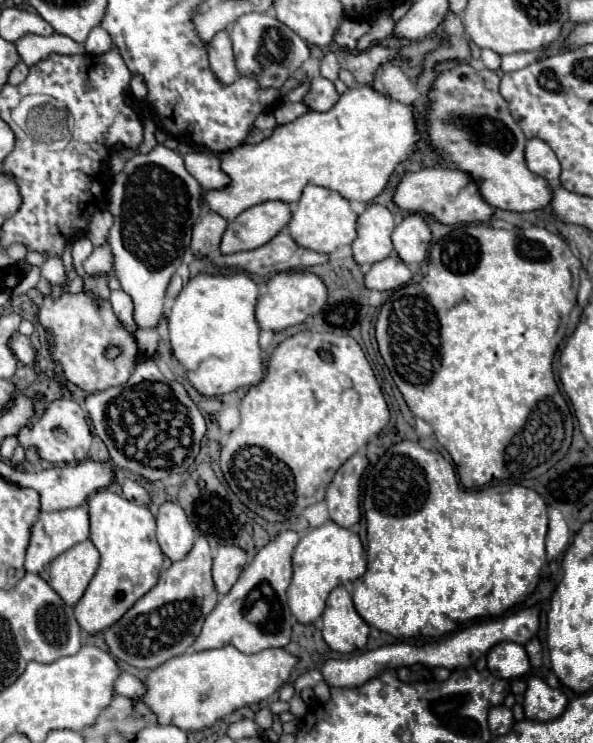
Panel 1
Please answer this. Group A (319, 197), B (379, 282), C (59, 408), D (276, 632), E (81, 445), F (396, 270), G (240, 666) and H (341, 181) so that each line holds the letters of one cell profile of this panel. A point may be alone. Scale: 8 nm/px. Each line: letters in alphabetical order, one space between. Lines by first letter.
A
B F
C E
D
G
H

